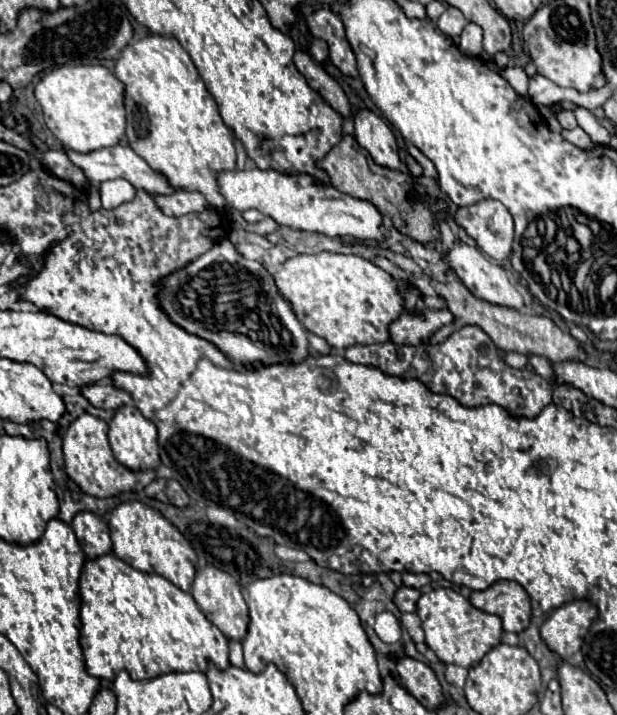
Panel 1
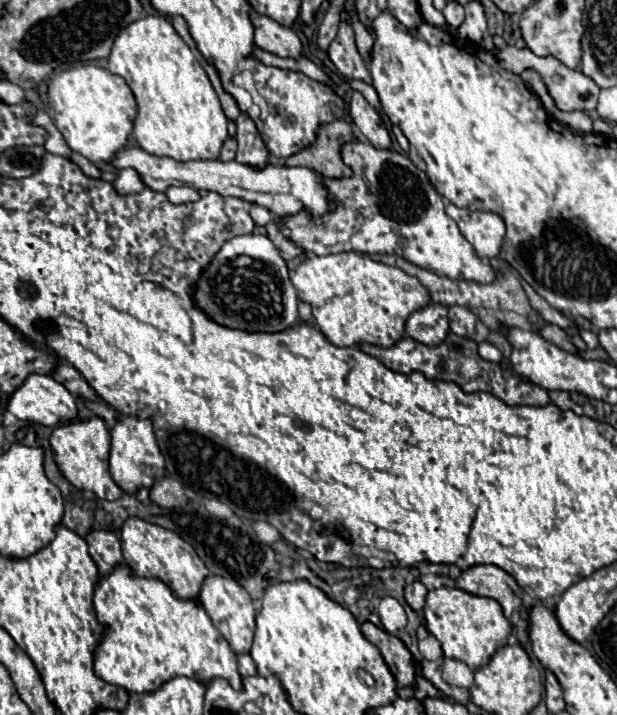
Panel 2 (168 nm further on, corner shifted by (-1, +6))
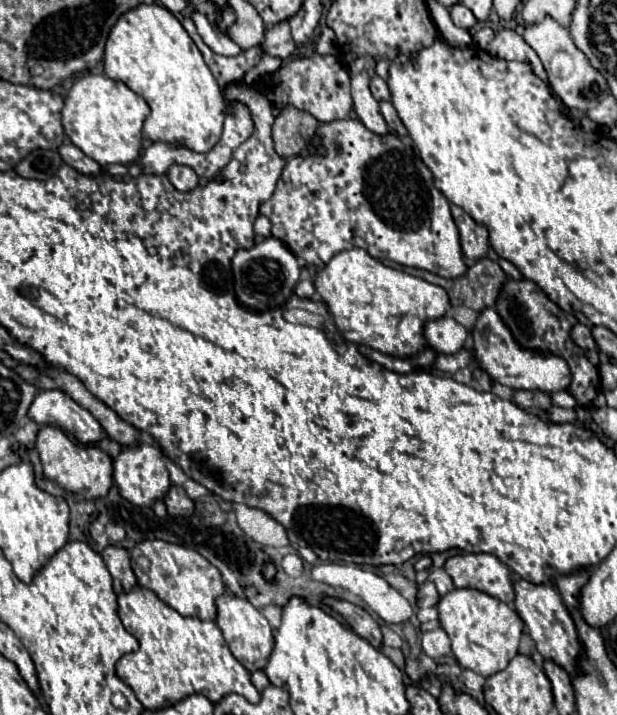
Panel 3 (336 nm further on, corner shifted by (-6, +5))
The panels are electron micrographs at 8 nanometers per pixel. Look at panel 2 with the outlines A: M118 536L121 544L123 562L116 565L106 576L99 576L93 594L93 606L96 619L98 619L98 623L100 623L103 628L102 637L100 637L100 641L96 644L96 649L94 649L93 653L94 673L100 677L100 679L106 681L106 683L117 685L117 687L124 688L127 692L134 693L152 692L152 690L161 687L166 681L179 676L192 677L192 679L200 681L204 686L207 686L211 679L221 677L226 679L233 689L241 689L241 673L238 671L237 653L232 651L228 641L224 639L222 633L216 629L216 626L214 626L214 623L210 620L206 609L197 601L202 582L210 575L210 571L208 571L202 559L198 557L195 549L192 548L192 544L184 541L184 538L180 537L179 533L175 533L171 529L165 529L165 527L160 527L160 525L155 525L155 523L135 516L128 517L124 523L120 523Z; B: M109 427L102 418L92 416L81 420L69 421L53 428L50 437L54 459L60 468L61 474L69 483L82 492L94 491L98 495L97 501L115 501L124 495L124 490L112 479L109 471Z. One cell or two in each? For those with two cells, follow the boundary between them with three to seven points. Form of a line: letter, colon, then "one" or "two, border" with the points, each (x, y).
A: two, border (123, 562), (141, 576), (156, 577), (163, 580), (178, 596), (196, 598)
B: one

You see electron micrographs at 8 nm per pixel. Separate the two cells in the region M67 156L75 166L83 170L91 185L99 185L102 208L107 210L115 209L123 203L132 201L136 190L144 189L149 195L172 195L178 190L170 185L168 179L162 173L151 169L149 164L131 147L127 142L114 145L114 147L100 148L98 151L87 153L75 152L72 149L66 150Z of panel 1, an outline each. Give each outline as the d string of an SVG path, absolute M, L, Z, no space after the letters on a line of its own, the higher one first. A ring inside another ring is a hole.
M127 142L114 145L114 147L100 148L98 151L91 151L87 153L75 152L72 149L66 150L67 156L75 166L83 170L85 176L91 185L100 185L103 181L110 181L112 179L123 178L127 179L135 190L144 189L149 195L172 195L178 190L173 185L170 185L168 179L162 173L151 169L149 164L131 147Z
M123 178L103 181L99 187L102 208L107 210L115 209L123 203L132 201L136 195L135 187Z

